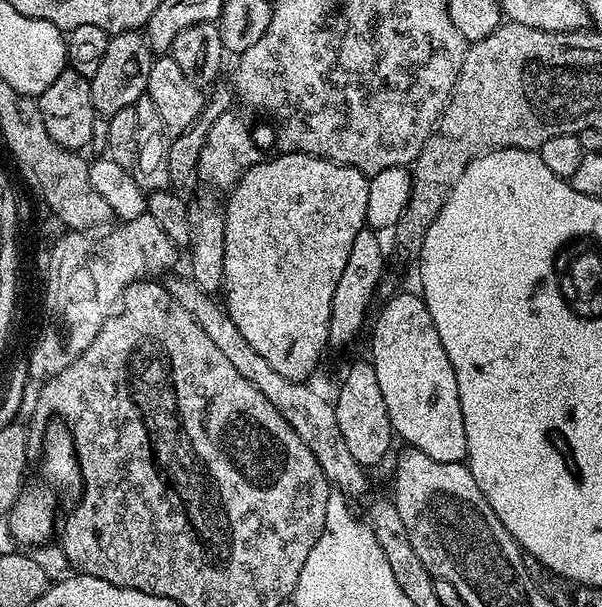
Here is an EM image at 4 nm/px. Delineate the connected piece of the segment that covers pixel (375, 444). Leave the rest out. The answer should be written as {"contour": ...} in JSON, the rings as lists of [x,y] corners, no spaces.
{"contour":[[[372,361],[357,362],[346,372],[333,402],[333,411],[335,420],[339,420],[339,432],[343,432],[343,440],[347,443],[347,452],[355,456],[362,468],[377,466],[388,456],[389,445],[395,442],[395,435]]]}

